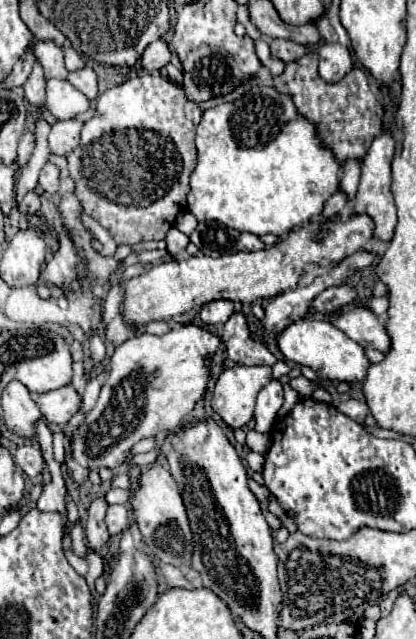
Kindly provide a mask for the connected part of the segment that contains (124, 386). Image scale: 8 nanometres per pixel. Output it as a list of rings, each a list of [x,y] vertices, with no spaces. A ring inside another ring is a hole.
[[[180,325],[172,327],[164,335],[150,335],[140,333],[120,347],[116,347],[114,355],[110,357],[110,375],[100,391],[96,407],[86,415],[84,425],[74,441],[74,453],[82,465],[98,465],[98,467],[118,467],[126,463],[130,455],[130,447],[144,439],[154,437],[158,431],[174,431],[180,423],[192,415],[198,401],[204,399],[208,381],[210,381],[210,363],[220,345],[220,337],[214,335],[206,325]]]

